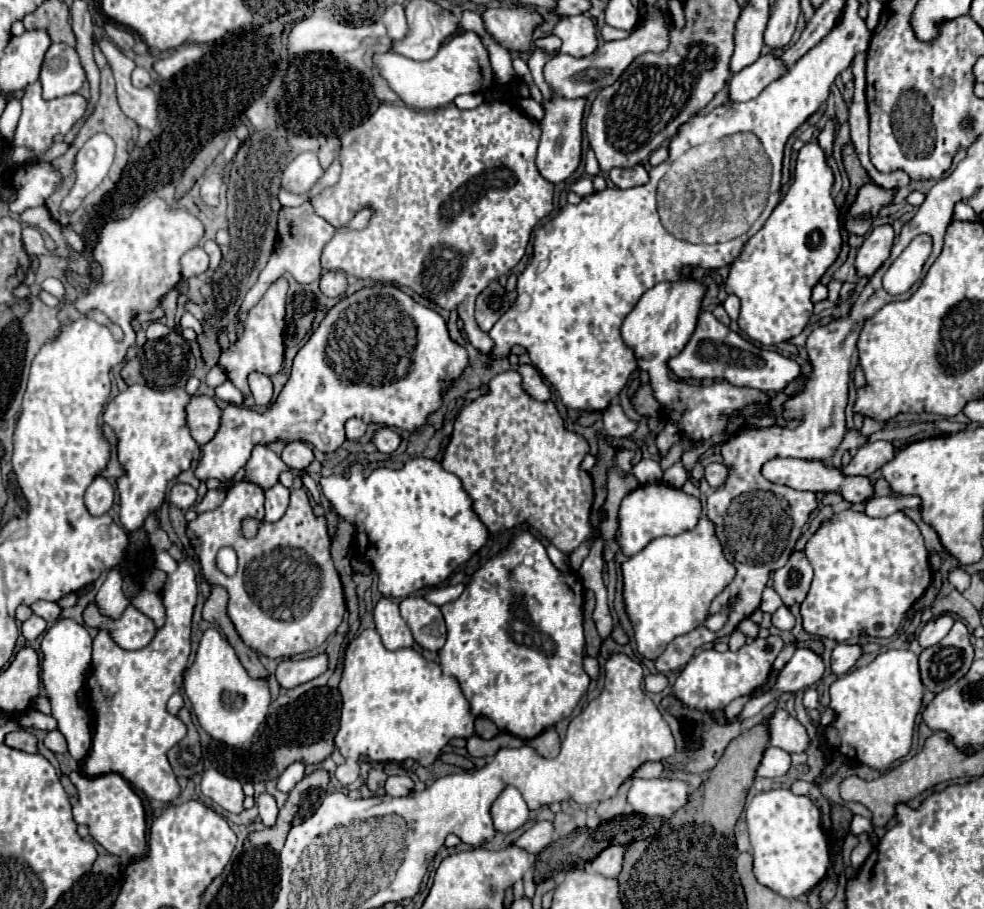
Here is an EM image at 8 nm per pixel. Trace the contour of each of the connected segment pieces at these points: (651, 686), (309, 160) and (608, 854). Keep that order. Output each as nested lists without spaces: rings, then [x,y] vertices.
[[[649,674],[645,678],[645,690],[647,692],[661,692],[667,688],[667,678],[665,674]]]
[[[303,152],[285,168],[281,188],[301,194],[301,192],[307,192],[321,176],[323,176],[323,168],[319,166],[317,154]]]
[[[609,846],[609,848],[605,848],[591,862],[591,870],[601,874],[601,876],[605,876],[605,878],[617,878],[619,872],[621,872],[623,852],[625,852],[625,846]]]

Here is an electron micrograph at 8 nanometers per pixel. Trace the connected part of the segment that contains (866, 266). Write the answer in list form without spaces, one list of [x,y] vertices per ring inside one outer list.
[[[889,224],[877,226],[863,242],[863,246],[857,252],[855,270],[859,278],[871,278],[877,268],[889,258],[891,246],[893,246],[893,228]]]

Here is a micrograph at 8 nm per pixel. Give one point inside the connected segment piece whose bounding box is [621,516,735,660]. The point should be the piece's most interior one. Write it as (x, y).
(668, 587)

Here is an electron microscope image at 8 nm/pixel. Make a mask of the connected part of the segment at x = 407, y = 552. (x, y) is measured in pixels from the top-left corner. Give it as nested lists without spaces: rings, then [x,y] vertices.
[[[413,458],[401,470],[375,468],[369,476],[365,476],[361,464],[353,464],[347,476],[331,474],[321,478],[319,484],[337,516],[355,526],[357,550],[365,556],[367,562],[373,564],[383,596],[407,598],[421,588],[443,584],[457,566],[465,564],[487,542],[485,524],[473,512],[473,502],[465,494],[461,480],[435,460]]]

